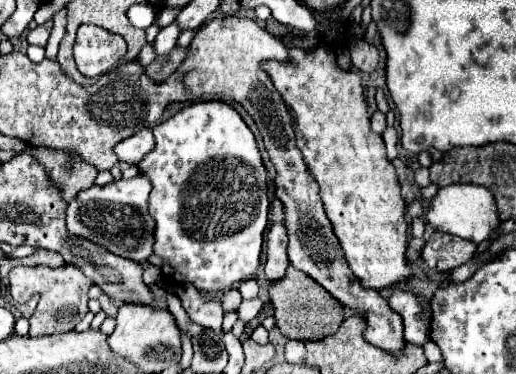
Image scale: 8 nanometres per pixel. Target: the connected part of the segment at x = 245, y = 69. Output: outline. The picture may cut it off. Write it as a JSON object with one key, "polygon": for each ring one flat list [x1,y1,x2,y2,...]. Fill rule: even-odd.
{"polygon":[[248,16,214,18,198,28,192,40,192,46,188,48,188,54,184,60,186,64,170,76,170,80,166,82,166,90,170,92,170,102,186,100,184,78,188,78,190,72,196,70,196,96,202,96,202,94,224,96,244,106,244,110,254,118,264,138,264,146,270,154,270,160,276,166,276,174,278,174,276,196,282,200,284,212,286,212,286,228,290,236,290,246,288,246,290,264,306,272,320,286,324,286,340,304,364,312,368,322,364,338,370,344,382,348,384,352,390,352,394,358,400,358,406,346,406,340,402,336,402,318,388,308,386,298,382,298,376,290,364,288,362,282,350,270,344,258,344,252,338,246,338,240,332,232,332,224,326,218,322,200,318,196,318,186,310,178,304,166,304,160,294,144,290,112,282,102,278,90,274,88,270,76,260,68,260,62,264,60,286,60,286,58,288,54,284,44,278,42,278,38,272,36,270,32,262,30,252,18]]}

